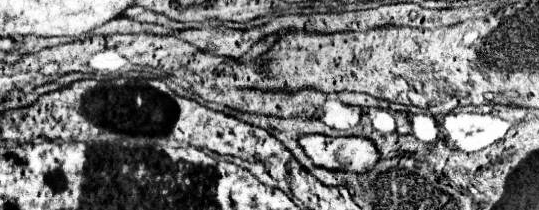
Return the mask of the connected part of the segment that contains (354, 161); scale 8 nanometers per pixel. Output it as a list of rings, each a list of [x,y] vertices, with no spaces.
[[[315,133],[301,135],[299,145],[315,165],[325,169],[365,173],[379,159],[373,141],[365,137],[327,137]]]

